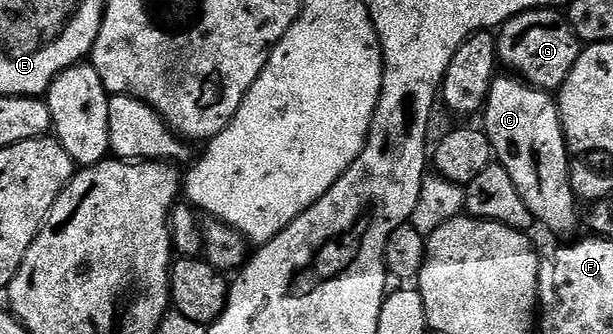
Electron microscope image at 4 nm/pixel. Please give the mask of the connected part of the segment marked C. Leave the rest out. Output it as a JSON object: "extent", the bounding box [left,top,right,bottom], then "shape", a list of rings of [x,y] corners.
{"extent":[483,76,579,234],"shape":[[[516,76],[501,77],[494,77],[483,107],[483,117],[485,116],[483,129],[493,145],[493,157],[505,169],[507,176],[511,176],[511,184],[515,184],[515,192],[519,192],[523,204],[527,204],[534,219],[557,234],[565,234],[576,222],[579,222],[579,210],[577,214],[579,200],[573,195],[571,188],[569,175],[571,151],[565,144],[556,97],[550,91],[538,90],[536,86],[531,86]]]}

